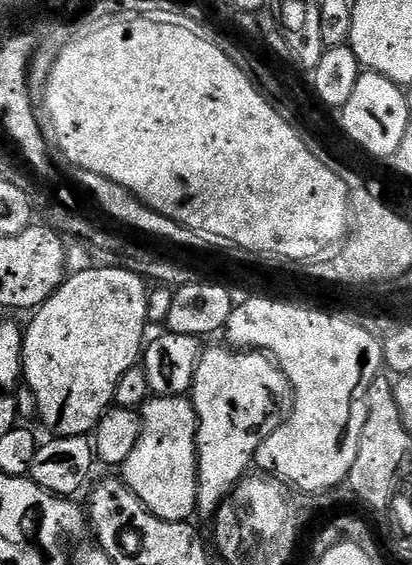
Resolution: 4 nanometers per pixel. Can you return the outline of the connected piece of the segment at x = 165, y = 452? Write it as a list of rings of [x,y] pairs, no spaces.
[[[155,396],[141,409],[143,429],[133,454],[121,465],[121,479],[157,518],[187,522],[199,506],[199,455],[195,452],[199,419],[187,396]]]

